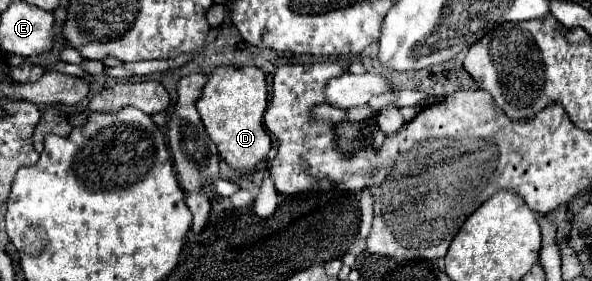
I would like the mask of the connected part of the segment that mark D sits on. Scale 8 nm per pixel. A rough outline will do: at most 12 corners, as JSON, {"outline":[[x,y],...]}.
{"outline":[[217,67],[197,101],[235,171],[273,147],[265,73]]}

